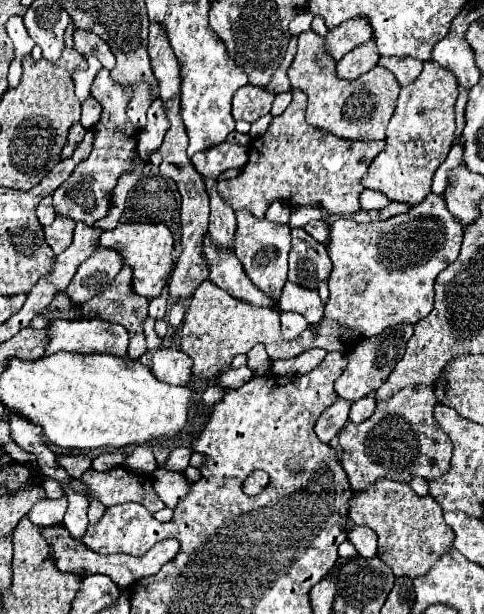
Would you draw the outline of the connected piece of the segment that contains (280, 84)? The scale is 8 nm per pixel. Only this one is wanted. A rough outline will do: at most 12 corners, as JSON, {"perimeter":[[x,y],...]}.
{"perimeter":[[296,37],[290,39],[286,55],[278,71],[268,81],[266,91],[286,93],[288,71],[294,53]]}

